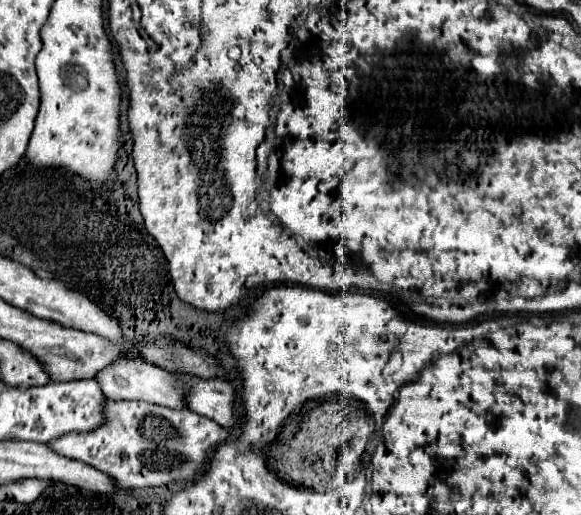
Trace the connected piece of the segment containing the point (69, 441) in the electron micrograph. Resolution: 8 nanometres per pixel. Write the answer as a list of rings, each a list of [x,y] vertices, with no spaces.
[[[108,401],[108,421],[90,433],[70,433],[54,439],[50,447],[64,457],[80,459],[116,479],[122,489],[160,487],[174,481],[194,481],[208,453],[228,439],[218,423],[194,411],[176,411],[144,401]]]

